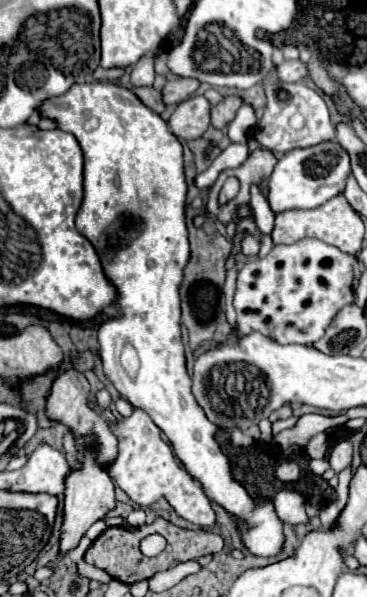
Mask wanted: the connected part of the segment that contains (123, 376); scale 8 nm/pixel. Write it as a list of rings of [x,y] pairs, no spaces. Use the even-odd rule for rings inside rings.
[[[97,81],[97,83],[83,83],[83,85],[77,83],[77,85],[73,85],[67,93],[63,93],[63,95],[59,95],[59,97],[53,97],[53,99],[45,101],[45,103],[41,105],[39,111],[41,111],[43,117],[55,119],[63,131],[73,133],[73,135],[77,137],[81,149],[83,149],[83,159],[85,159],[85,165],[83,165],[83,193],[85,193],[85,195],[83,195],[83,203],[81,203],[81,207],[79,207],[79,211],[77,211],[77,217],[75,217],[75,227],[77,227],[77,231],[79,231],[81,235],[85,235],[85,237],[91,241],[91,245],[97,249],[99,261],[101,261],[101,265],[103,265],[103,273],[105,273],[107,281],[109,281],[109,283],[115,287],[115,291],[117,291],[117,299],[113,301],[115,317],[111,317],[111,319],[107,319],[105,323],[99,325],[99,337],[101,337],[101,343],[99,343],[99,355],[101,355],[101,361],[103,361],[105,375],[107,375],[109,381],[115,385],[115,389],[121,393],[121,397],[125,397],[133,407],[143,409],[145,413],[149,413],[149,417],[153,419],[153,423],[155,423],[155,425],[165,433],[165,437],[169,439],[169,443],[171,443],[171,447],[173,447],[177,459],[185,465],[187,473],[189,473],[195,481],[201,483],[205,495],[207,495],[213,503],[217,503],[219,507],[223,507],[227,513],[235,515],[235,517],[241,521],[241,525],[239,525],[239,535],[241,535],[243,547],[245,547],[251,555],[257,555],[257,557],[275,557],[277,553],[281,553],[283,543],[285,543],[283,521],[277,517],[275,507],[273,507],[271,501],[267,501],[267,499],[255,501],[255,499],[247,493],[247,489],[241,487],[241,483],[237,483],[237,481],[233,479],[231,461],[229,461],[229,457],[221,451],[221,447],[219,447],[219,443],[217,443],[217,439],[215,439],[217,427],[205,417],[203,409],[197,405],[197,401],[195,401],[195,397],[193,397],[193,393],[191,393],[191,377],[187,375],[187,369],[185,369],[185,355],[183,355],[183,343],[181,343],[181,325],[179,325],[179,317],[181,317],[179,287],[181,287],[183,269],[185,269],[185,265],[187,265],[187,261],[189,261],[189,239],[187,239],[187,223],[185,223],[187,179],[185,179],[185,163],[183,163],[183,145],[181,145],[179,139],[169,131],[167,123],[165,123],[157,113],[153,113],[149,107],[145,107],[145,105],[139,101],[139,97],[137,97],[135,93],[131,93],[129,89],[125,89],[125,87],[121,87],[121,85],[115,85],[115,83],[101,83],[101,81]],[[125,215],[135,217],[135,219],[131,219],[131,221],[133,221],[131,229],[121,229],[121,227],[123,227],[123,221],[125,221],[125,219],[121,219],[121,217],[125,217]],[[113,229],[121,229],[119,235],[109,235]],[[111,237],[119,237],[121,243],[119,243],[117,247],[115,247],[115,241],[113,241],[113,245],[109,245],[109,239],[111,239]]]

